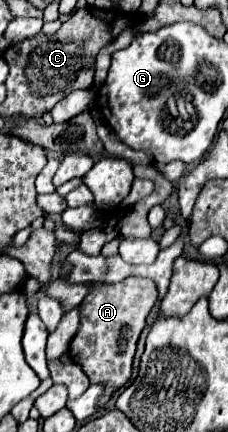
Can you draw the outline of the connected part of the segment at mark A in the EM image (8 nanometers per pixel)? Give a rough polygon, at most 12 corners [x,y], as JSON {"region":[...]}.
{"region":[[143,277],[93,285],[79,305],[69,357],[97,409],[125,387],[157,301]]}

